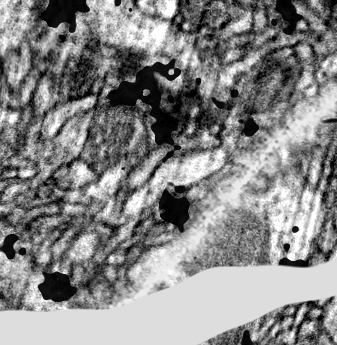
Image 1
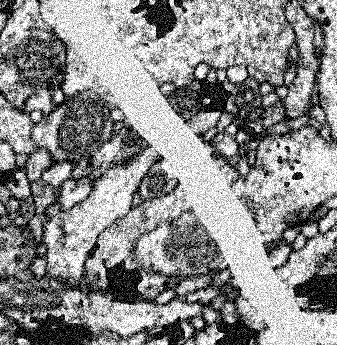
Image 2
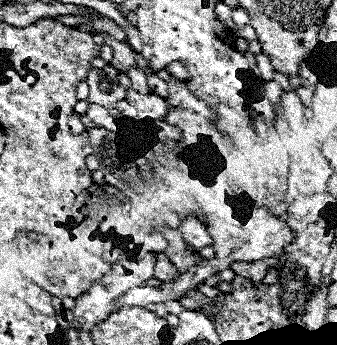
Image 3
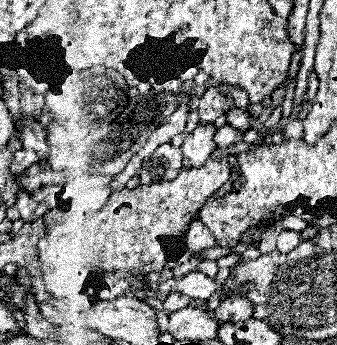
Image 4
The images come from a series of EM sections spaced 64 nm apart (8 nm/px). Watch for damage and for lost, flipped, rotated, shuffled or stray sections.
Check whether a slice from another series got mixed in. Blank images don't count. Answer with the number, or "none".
none

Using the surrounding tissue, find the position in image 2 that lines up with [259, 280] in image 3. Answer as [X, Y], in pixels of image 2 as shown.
[27, 262]

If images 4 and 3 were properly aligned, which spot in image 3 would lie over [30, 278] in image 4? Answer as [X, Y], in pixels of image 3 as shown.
[282, 260]

